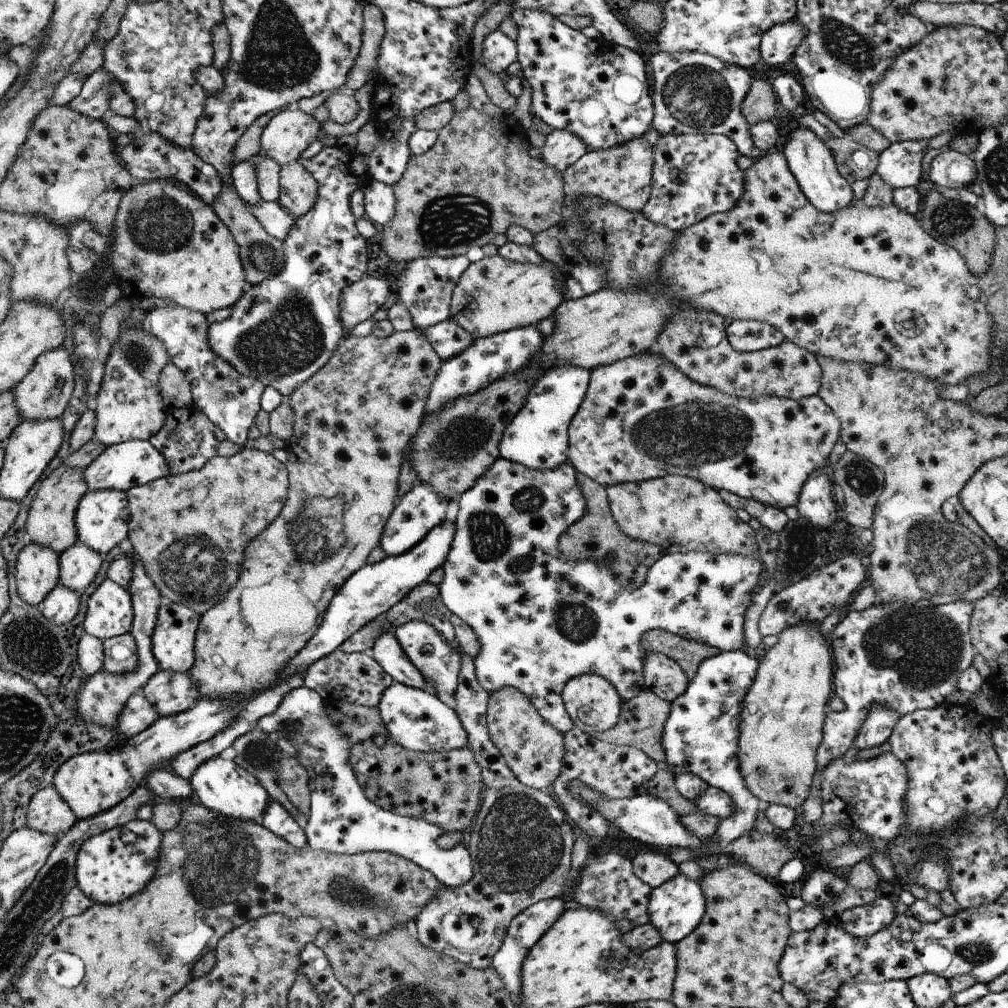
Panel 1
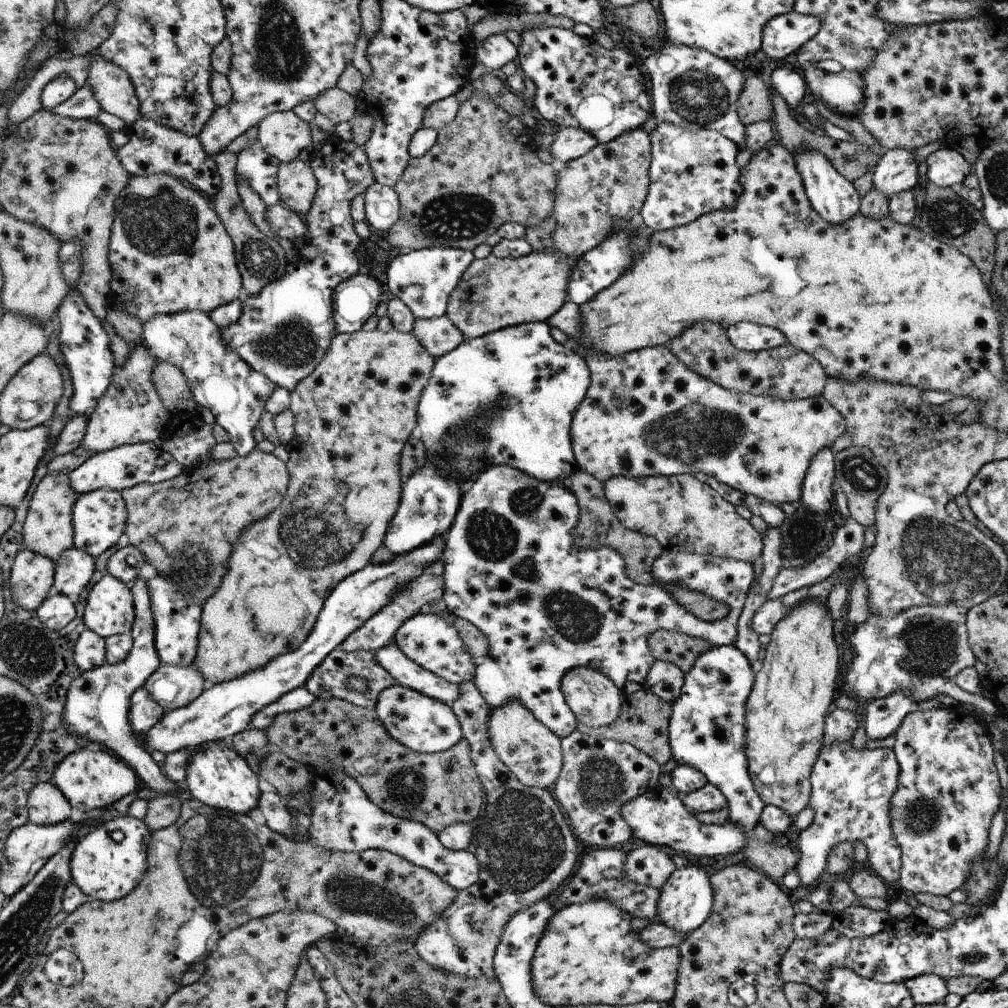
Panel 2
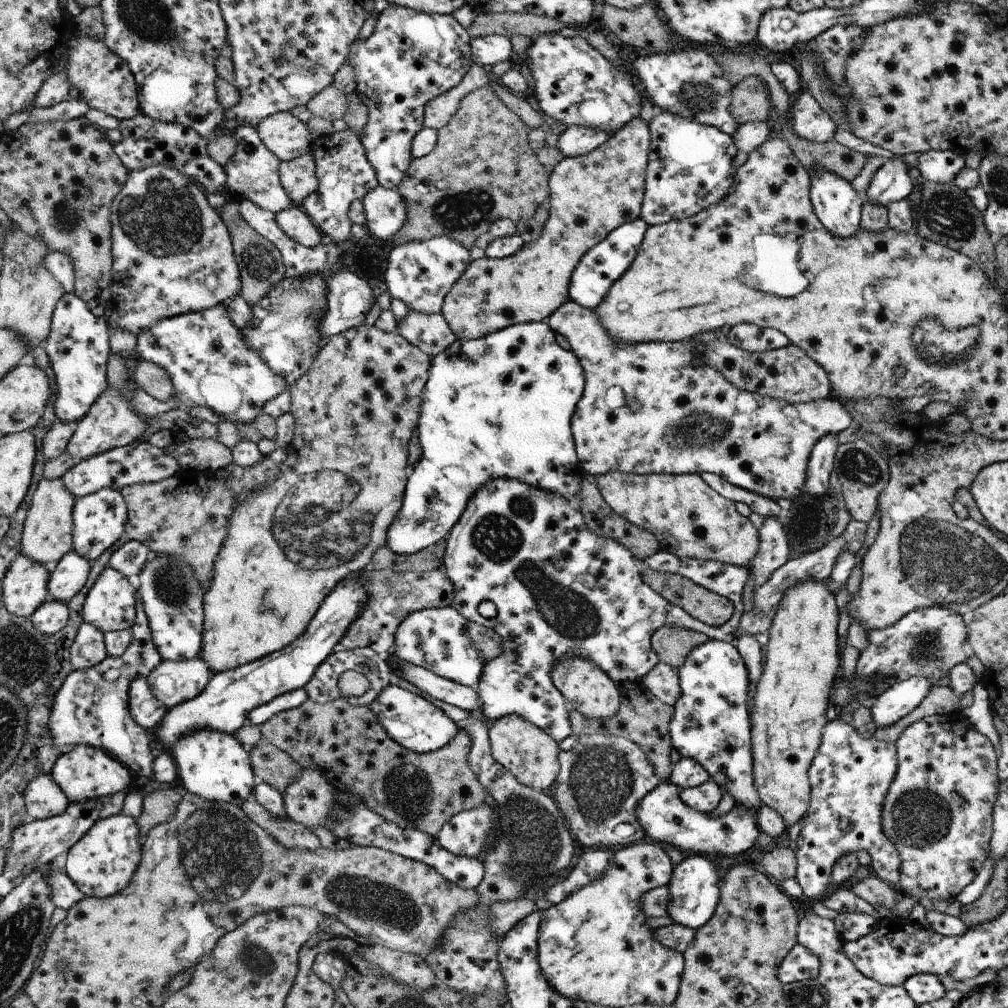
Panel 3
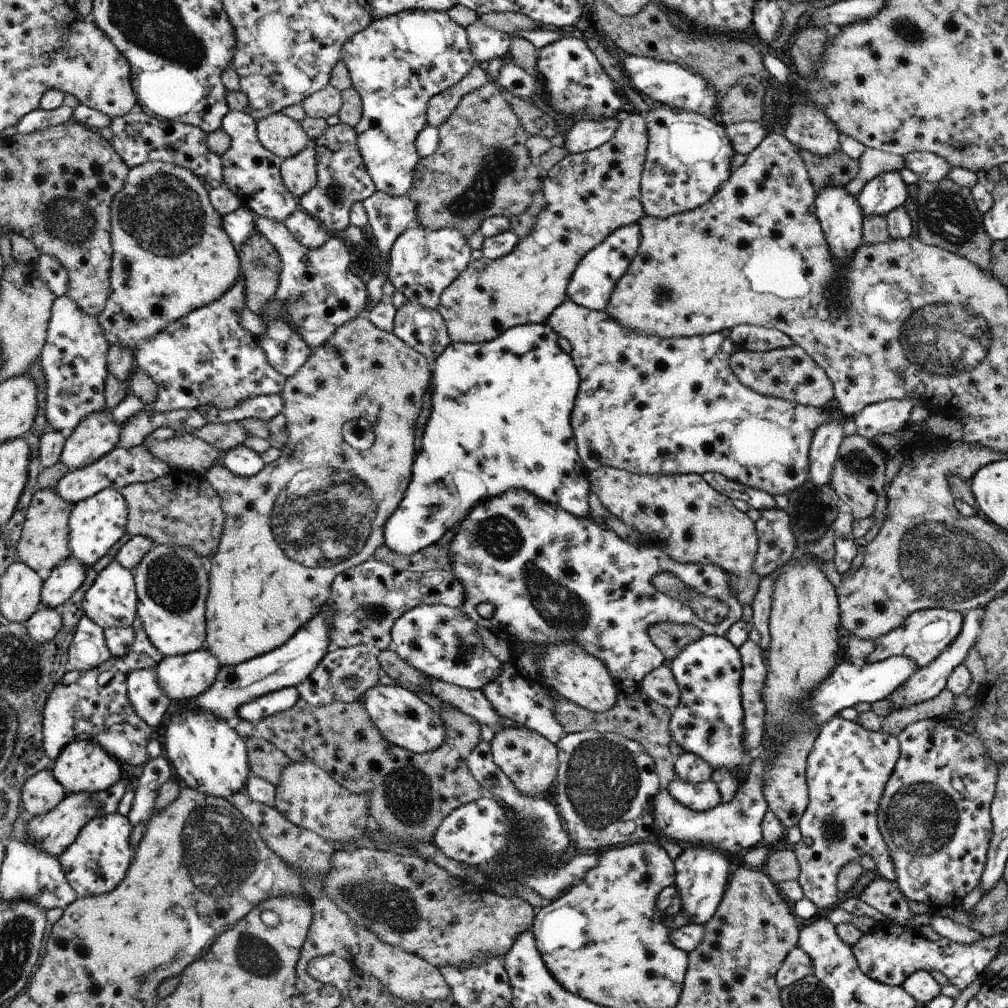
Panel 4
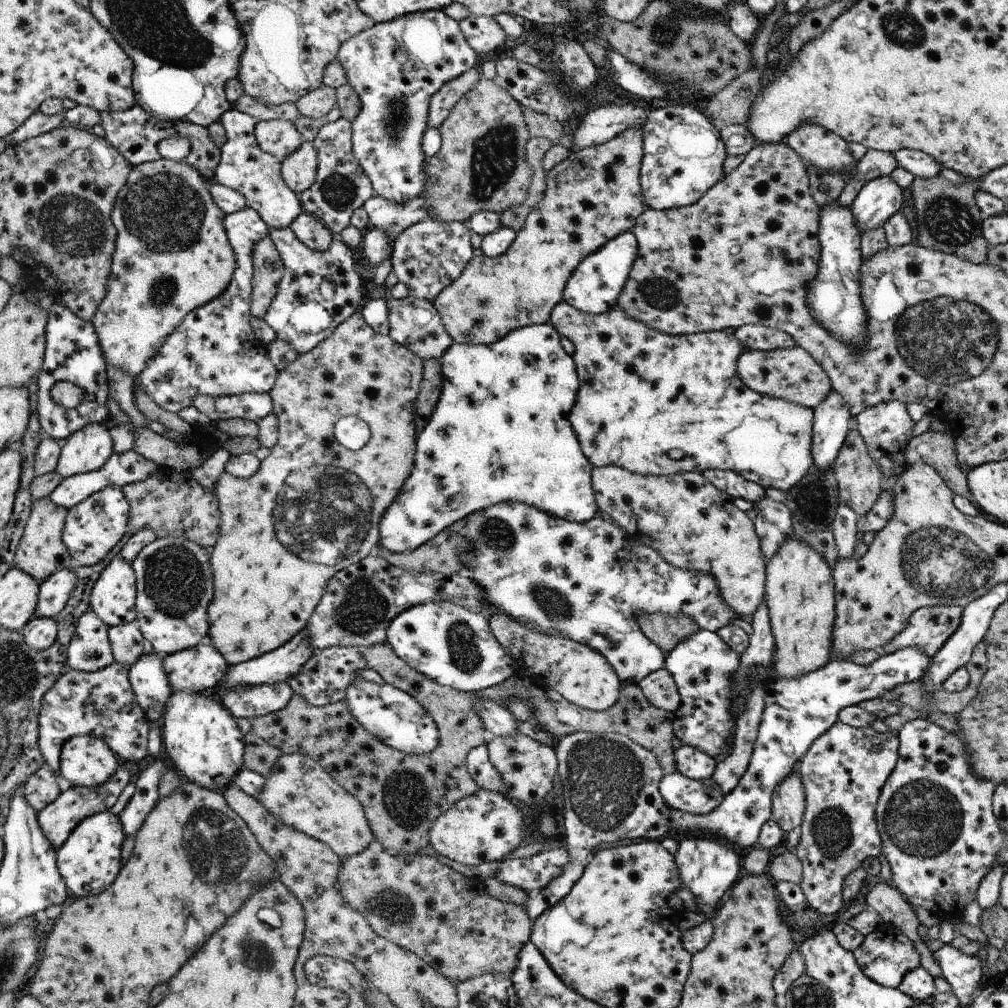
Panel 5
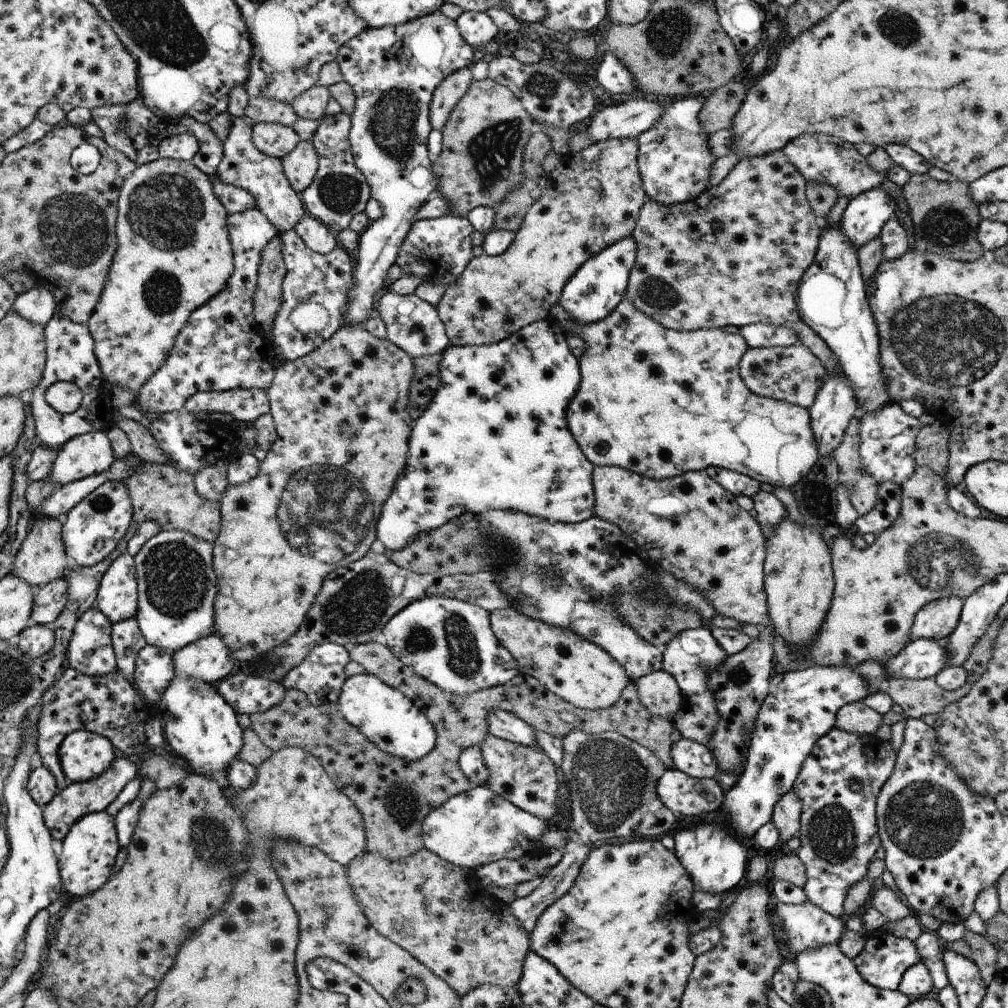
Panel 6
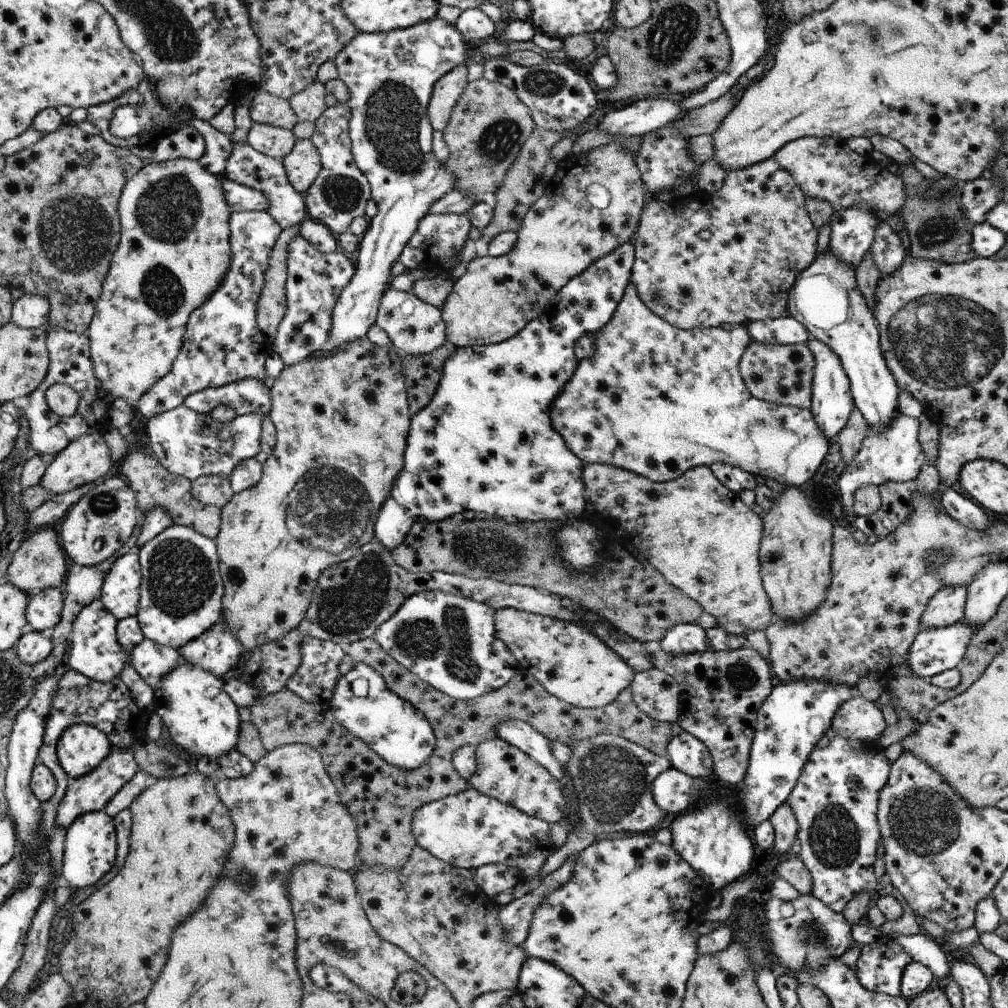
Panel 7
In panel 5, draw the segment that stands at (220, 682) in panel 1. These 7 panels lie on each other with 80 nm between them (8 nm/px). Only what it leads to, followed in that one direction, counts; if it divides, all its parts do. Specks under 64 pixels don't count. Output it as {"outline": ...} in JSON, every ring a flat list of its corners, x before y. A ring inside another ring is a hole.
{"outline":[[360,310,341,322,334,332,317,344,312,350,301,354,288,368,277,374,276,386,268,394,273,397,273,413,280,421,280,436,276,446,271,448,270,455,261,462,260,470,247,478,236,478,224,472,213,488,220,501,221,528,220,539,212,548,212,569,214,580,214,596,209,604,209,634,207,640,220,651,229,665,244,663,250,659,265,655,289,642,294,635,306,628,313,612,318,606,328,587,329,580,342,569,360,563,369,556,373,546,380,544,379,522,387,508,401,493,406,480,413,471,415,463,416,432,414,423,417,414,417,396,424,382,424,360,416,356,406,345,395,341,389,334,376,332,365,321],[356,415,366,421,370,427,371,438,364,448,358,452,346,450,334,435,334,424,344,416]]}

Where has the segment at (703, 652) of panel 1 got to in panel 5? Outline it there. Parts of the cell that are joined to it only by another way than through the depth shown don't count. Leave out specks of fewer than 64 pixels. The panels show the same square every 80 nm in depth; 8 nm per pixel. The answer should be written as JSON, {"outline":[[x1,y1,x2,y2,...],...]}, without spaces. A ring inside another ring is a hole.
{"outline":[[642,612,637,616,637,621,651,642,667,654,674,650,680,641,700,630,695,620,689,616]]}

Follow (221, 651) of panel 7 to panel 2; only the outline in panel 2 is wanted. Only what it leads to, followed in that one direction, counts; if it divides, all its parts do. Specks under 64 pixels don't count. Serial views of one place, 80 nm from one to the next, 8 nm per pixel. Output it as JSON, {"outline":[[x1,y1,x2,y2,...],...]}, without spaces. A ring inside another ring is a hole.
{"outline":[[193,664,187,667,161,665,144,683,150,698,157,702,165,713,190,704,207,687,205,678]]}

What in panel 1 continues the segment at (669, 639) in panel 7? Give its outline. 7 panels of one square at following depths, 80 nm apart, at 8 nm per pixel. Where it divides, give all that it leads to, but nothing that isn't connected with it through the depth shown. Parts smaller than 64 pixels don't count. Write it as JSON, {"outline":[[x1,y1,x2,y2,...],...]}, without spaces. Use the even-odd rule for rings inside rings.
{"outline":[[742,649,720,652,699,664,693,679,689,680,688,688,671,703,661,743,665,752,664,761,674,768,672,774,695,774,710,787,727,792,735,804,735,811,727,819,720,820,715,833,710,837,709,845,703,849,670,847,665,850,677,865,702,856,728,852,729,844,735,838,755,826,754,820,762,801,744,784,739,771,737,746,743,700,754,682,758,667,758,660]]}

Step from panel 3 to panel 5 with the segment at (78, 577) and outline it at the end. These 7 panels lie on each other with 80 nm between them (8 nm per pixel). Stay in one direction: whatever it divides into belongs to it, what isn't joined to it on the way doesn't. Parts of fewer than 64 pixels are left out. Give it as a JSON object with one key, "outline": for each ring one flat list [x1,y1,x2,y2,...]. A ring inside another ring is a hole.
{"outline":[[66,567,41,581,36,617,54,618,77,588,77,573]]}

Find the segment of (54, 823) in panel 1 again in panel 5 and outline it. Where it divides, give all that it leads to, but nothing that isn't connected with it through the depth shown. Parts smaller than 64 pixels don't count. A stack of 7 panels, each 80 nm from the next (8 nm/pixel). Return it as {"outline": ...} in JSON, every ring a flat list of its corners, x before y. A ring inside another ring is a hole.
{"outline":[[47,766,40,768,22,786,22,794,30,806,40,814,46,806,52,804,61,793,56,781,56,773]]}

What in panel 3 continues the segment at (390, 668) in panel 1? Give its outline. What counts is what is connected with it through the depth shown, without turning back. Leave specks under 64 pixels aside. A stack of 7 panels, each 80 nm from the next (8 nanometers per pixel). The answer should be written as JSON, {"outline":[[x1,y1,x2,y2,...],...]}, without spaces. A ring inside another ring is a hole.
{"outline":[[398,657,391,668,398,678,414,684,420,692,428,694,432,700,440,700,458,706,468,712,482,712,481,700,474,687,458,684,453,680,438,676,427,668,406,662]]}

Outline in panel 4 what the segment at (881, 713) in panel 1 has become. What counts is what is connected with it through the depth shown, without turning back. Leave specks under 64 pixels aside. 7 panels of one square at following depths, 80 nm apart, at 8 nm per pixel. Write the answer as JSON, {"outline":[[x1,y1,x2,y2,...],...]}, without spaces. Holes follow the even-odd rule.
{"outline":[[983,607,966,612,963,617,963,627,958,638,943,652,942,656,933,660,928,666,914,671,910,679,906,679,906,682,903,682,900,687,894,689,894,692,887,697,892,702,892,710,897,711,930,700,947,686,946,681,952,669,956,665,962,664,966,655,973,649,974,641,980,632,979,628,981,627,984,609]]}

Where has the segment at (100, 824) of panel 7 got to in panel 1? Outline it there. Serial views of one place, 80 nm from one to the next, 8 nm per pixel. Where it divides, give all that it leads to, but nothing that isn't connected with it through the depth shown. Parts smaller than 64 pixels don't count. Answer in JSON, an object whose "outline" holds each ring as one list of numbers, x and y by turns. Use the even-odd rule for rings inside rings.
{"outline":[[137,818,125,824,124,828,108,829,88,838,76,855,76,886,80,887,91,901,101,905,120,904,131,896,136,896,155,878,160,868,163,833,152,821],[126,830,138,838,135,844,130,844,130,840,122,840,122,836,126,836]]}

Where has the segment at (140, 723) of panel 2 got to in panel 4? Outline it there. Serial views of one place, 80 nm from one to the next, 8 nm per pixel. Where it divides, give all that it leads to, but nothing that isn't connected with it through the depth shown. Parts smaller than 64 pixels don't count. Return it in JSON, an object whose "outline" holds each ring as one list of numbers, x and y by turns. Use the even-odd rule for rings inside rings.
{"outline":[[154,668,129,673,128,691,134,712,152,728,160,726,173,708,171,700,162,692]]}

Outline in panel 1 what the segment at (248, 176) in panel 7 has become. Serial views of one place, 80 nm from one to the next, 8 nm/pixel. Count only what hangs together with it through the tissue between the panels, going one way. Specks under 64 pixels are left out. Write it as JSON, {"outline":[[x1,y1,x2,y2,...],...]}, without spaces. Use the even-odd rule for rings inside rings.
{"outline":[[261,150,260,153,248,158,257,172,257,191,262,199,277,202,279,197,279,172,281,166]]}

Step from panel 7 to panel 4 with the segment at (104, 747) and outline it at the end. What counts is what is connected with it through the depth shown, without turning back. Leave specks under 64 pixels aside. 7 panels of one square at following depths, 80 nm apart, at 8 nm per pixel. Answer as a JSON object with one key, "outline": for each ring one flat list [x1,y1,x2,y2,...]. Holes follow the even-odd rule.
{"outline":[[91,740,74,741,54,760,50,767,53,775,65,788,66,797,75,793,97,793,108,791,120,780,120,766,118,762,112,760,112,755,108,756,101,745,93,743]]}

